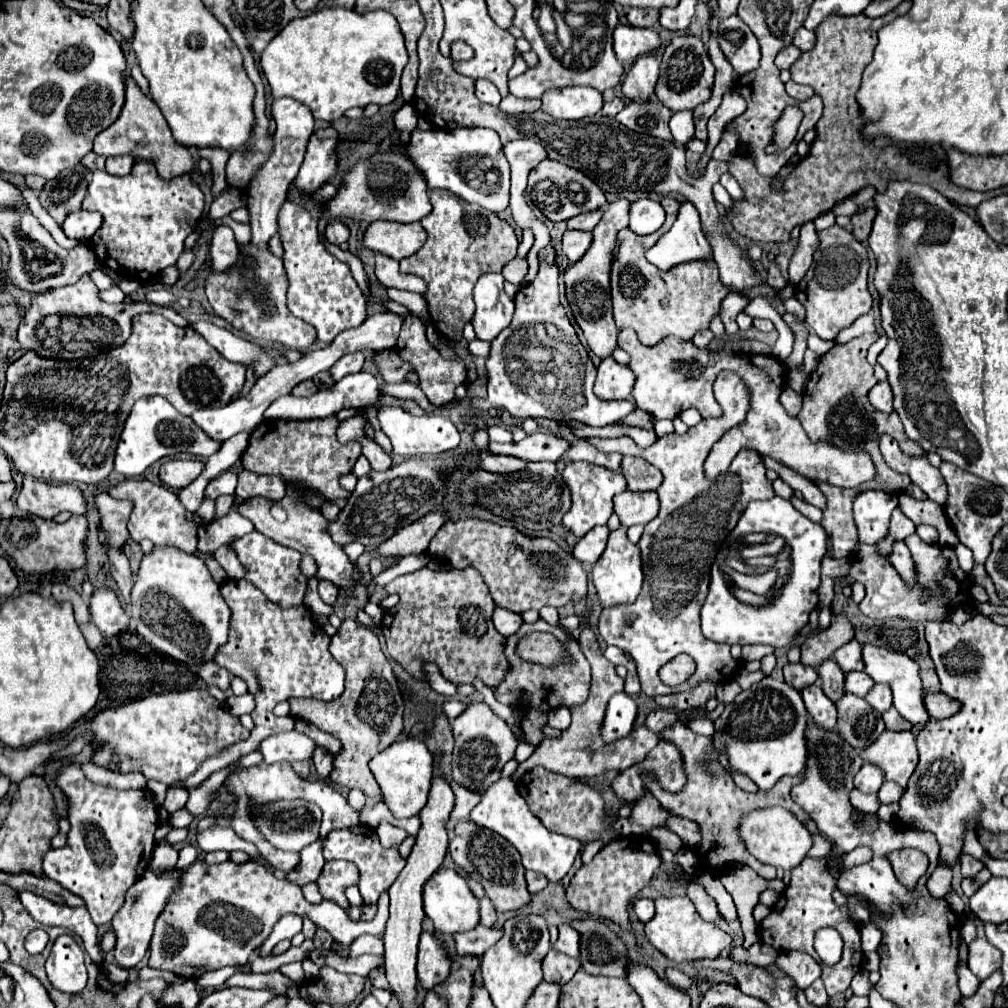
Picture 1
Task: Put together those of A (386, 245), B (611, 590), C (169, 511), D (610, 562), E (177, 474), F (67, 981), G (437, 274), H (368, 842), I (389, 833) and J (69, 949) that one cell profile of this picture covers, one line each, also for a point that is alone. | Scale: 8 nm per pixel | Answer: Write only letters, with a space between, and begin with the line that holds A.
A
B D
C
E
F J
G
H
I

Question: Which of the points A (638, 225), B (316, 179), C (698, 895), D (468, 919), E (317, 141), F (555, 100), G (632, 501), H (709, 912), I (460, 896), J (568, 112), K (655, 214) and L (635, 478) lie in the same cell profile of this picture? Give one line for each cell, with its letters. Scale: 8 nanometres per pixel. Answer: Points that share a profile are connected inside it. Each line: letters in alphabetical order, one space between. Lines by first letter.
A K
B E
C H
D I
F J
G
L

